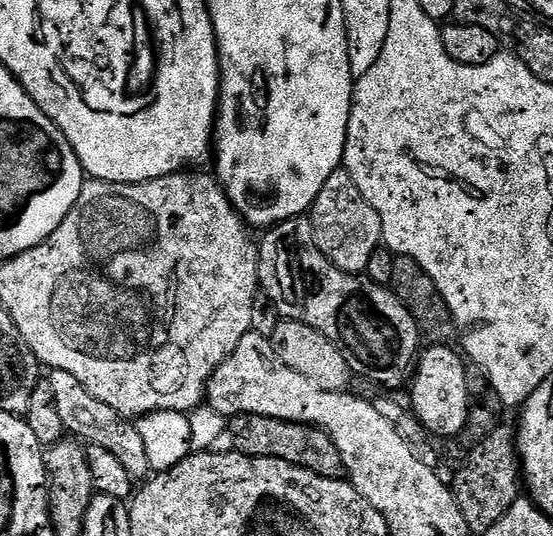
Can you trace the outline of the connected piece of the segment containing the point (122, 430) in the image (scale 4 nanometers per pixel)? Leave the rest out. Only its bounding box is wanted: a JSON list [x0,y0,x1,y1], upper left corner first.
[47,370,151,479]

